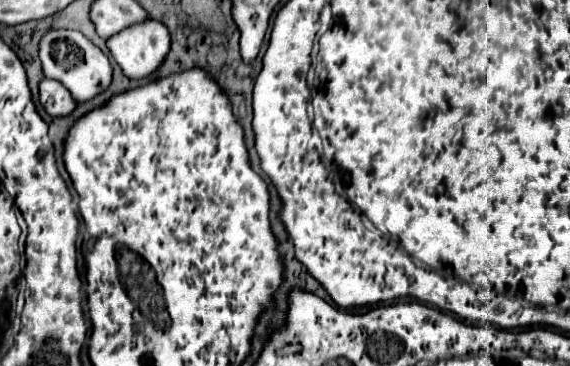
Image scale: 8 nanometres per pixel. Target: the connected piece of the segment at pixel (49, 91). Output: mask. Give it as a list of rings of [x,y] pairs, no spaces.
[[[43,79],[39,83],[39,103],[51,117],[69,115],[75,109],[75,99],[71,93],[59,81],[51,79]]]

